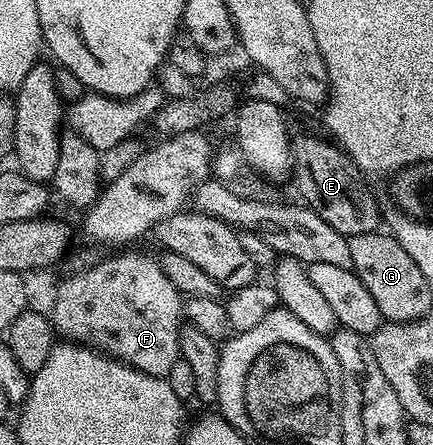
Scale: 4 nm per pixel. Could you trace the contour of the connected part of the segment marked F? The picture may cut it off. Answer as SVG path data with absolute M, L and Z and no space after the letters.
M121 251L110 261L101 261L90 269L73 273L57 289L51 320L58 338L81 347L96 349L113 358L114 362L129 365L153 378L168 378L171 367L181 356L179 339L183 328L183 296L164 273L160 260L145 253Z

